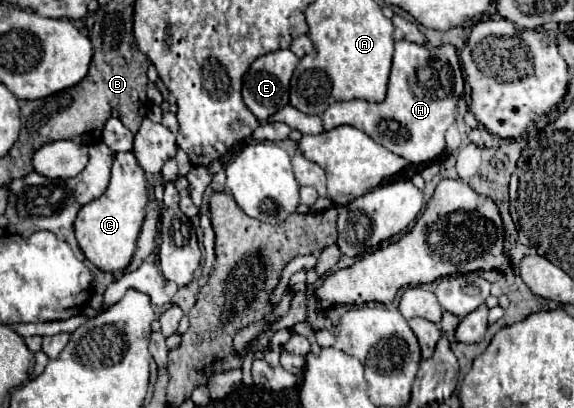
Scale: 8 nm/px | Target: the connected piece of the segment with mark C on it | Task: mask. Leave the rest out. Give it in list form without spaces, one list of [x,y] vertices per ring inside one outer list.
[[[133,152],[115,154],[107,192],[99,200],[85,204],[75,220],[75,236],[79,248],[83,250],[91,264],[95,264],[103,272],[123,272],[131,264],[145,220],[147,202],[149,192],[145,172],[139,168]]]

